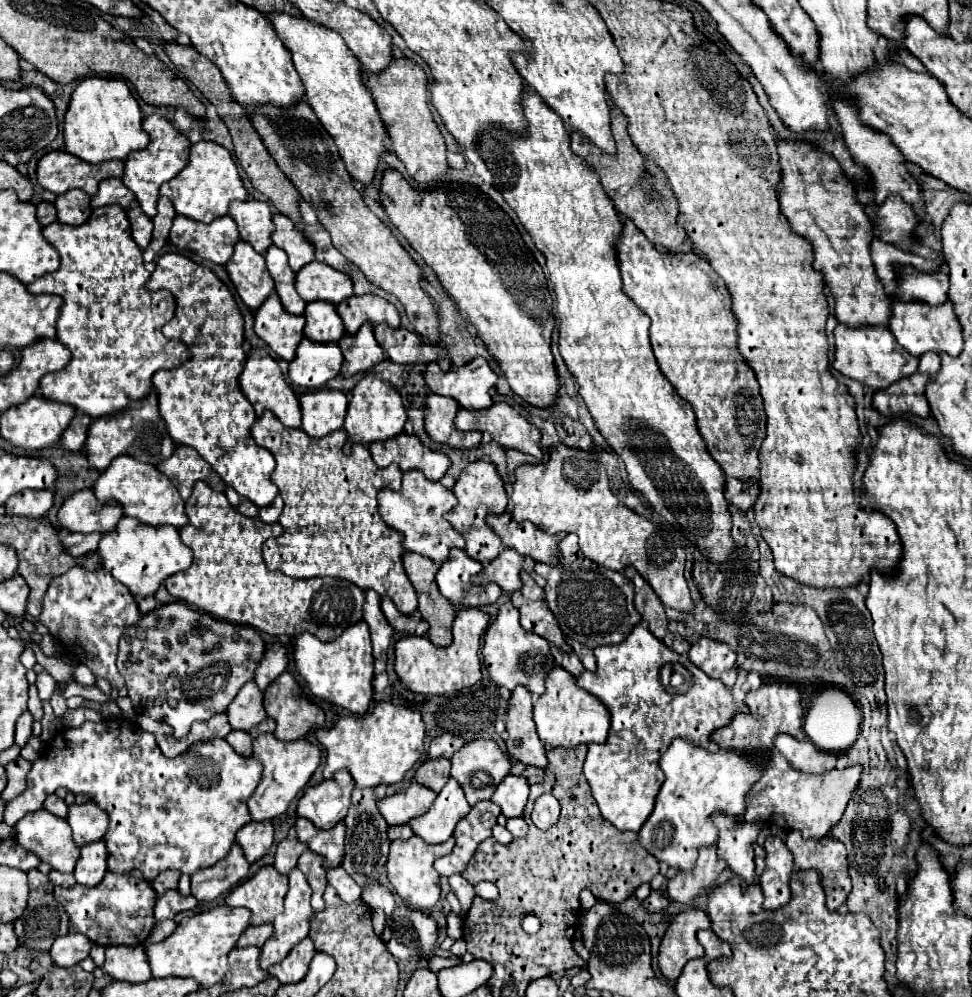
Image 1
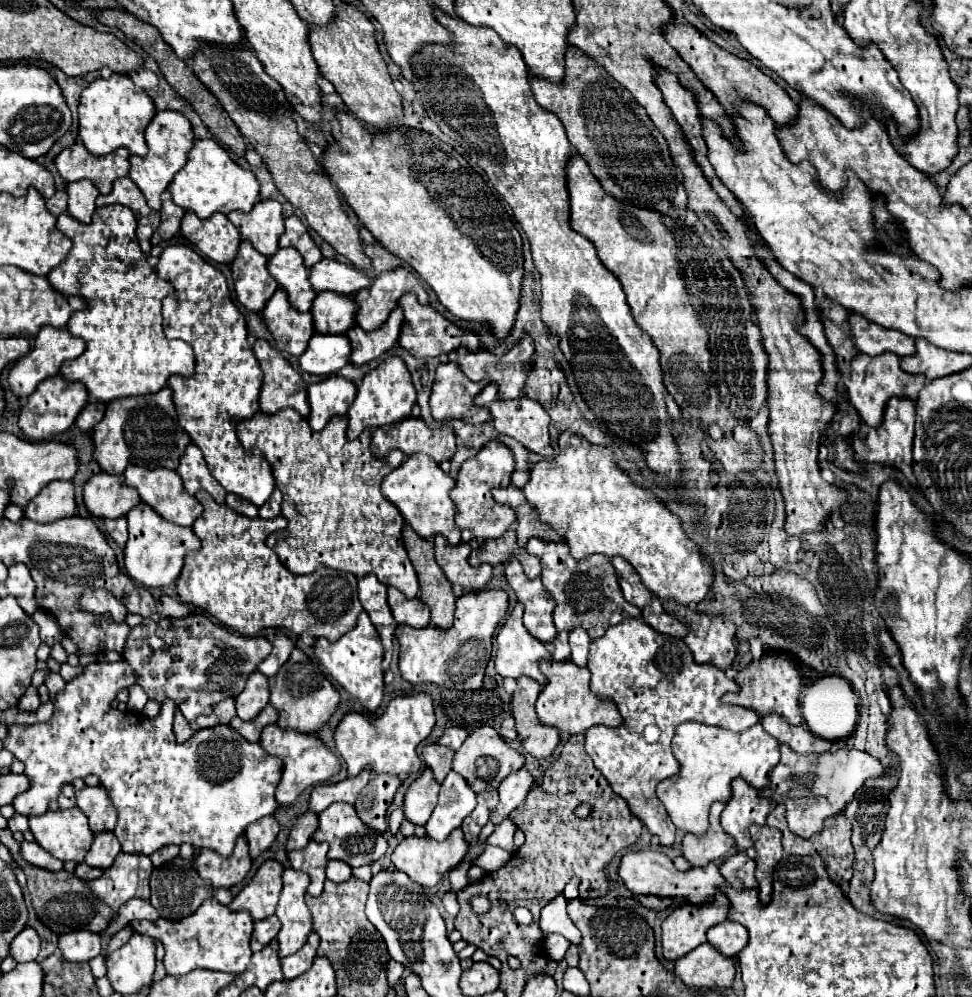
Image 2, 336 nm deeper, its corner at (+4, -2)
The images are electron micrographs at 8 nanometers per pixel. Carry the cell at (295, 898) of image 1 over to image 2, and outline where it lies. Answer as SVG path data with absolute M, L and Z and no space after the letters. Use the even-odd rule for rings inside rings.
M288 867L282 873L282 881L284 881L284 889L282 889L282 895L280 895L280 901L276 907L276 917L280 919L280 925L282 925L282 929L276 937L278 939L278 957L286 957L286 955L296 953L306 943L310 929L312 929L312 915L304 903L304 893L306 893L306 887L310 883L308 875Z

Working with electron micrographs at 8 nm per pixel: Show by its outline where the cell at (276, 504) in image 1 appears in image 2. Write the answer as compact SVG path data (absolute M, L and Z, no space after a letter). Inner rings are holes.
M274 489L274 493L270 495L270 499L260 507L258 517L262 519L272 519L280 515L280 505L282 505L282 493L278 489Z

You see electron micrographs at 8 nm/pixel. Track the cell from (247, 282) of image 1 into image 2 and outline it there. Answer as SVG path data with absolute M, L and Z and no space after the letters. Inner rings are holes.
M242 241L232 261L232 277L238 301L248 311L262 311L266 301L278 289L276 279L266 269L266 257L260 255L248 241Z

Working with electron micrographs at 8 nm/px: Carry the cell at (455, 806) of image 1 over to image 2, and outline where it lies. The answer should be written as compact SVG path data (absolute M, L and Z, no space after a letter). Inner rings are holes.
M450 771L442 783L438 805L426 823L426 835L436 841L448 839L448 835L458 829L464 817L476 807L476 795L462 779L462 775Z

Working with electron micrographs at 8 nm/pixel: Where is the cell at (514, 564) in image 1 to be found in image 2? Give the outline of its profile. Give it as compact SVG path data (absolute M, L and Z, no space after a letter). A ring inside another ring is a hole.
M508 529L500 539L488 541L480 547L480 561L496 567L500 563L506 563L512 553L516 553L516 531Z

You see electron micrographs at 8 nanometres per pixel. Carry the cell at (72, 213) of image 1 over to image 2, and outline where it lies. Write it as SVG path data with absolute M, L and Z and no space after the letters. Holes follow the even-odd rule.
M88 179L74 181L68 185L66 193L68 193L68 215L82 223L90 223L90 217L96 209L94 201L100 195L94 183Z

